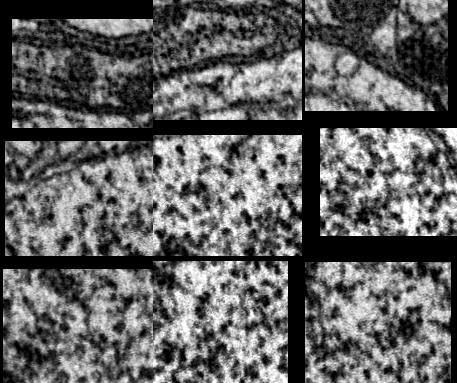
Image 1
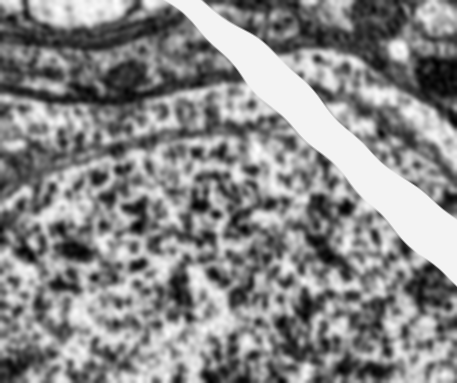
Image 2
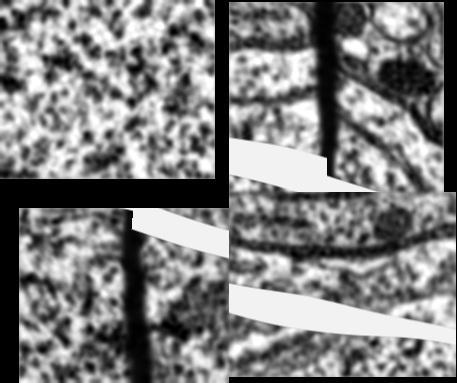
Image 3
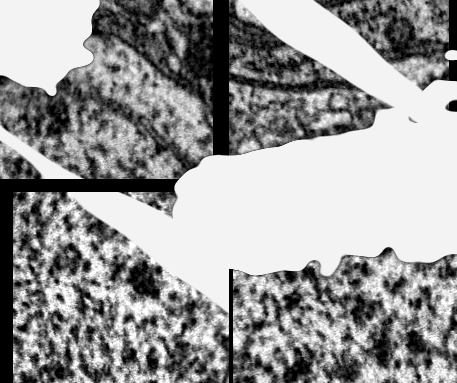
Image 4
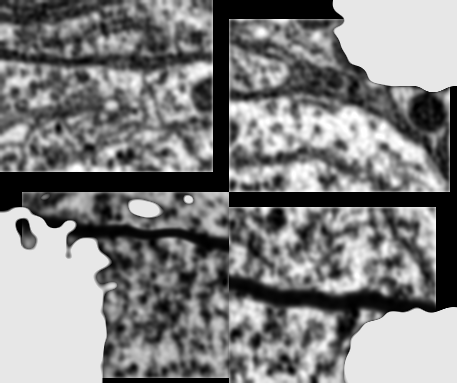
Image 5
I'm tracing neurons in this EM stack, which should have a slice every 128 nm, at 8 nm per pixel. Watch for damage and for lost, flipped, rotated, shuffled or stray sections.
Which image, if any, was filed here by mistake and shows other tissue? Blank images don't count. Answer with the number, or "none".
none

